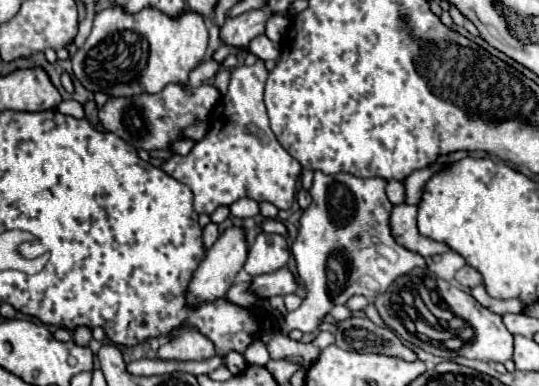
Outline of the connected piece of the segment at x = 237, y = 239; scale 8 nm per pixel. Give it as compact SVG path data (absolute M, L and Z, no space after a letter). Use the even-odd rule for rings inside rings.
M230 226L226 228L216 244L206 252L206 258L200 262L192 284L188 286L188 302L190 304L200 304L208 300L216 300L228 292L228 288L234 284L236 274L242 270L244 262L248 256L248 240L246 240L246 230Z

